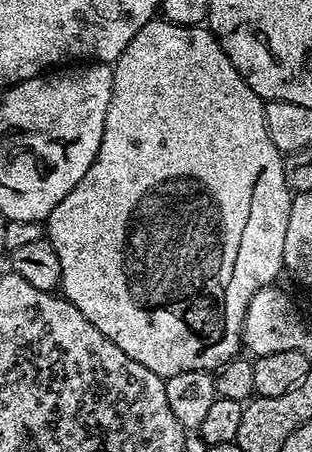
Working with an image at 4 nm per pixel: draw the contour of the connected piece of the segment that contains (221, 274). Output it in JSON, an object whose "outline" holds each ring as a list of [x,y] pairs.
{"outline":[[[161,18],[150,20],[140,34],[128,42],[124,54],[113,61],[112,67],[112,98],[108,102],[108,118],[104,118],[100,150],[92,166],[88,166],[88,174],[76,182],[68,198],[52,210],[50,219],[44,224],[45,235],[60,258],[61,295],[72,302],[72,306],[76,306],[76,310],[80,310],[80,314],[84,314],[84,318],[104,334],[104,338],[124,350],[128,358],[140,362],[140,366],[148,366],[152,374],[165,378],[181,372],[217,370],[239,355],[244,344],[246,311],[255,296],[263,288],[273,285],[277,281],[274,279],[284,272],[284,234],[288,231],[292,193],[284,178],[283,153],[278,151],[269,136],[264,101],[254,93],[252,86],[248,86],[248,82],[244,82],[244,78],[240,78],[236,66],[232,66],[228,54],[224,54],[209,27],[189,28]]]}

